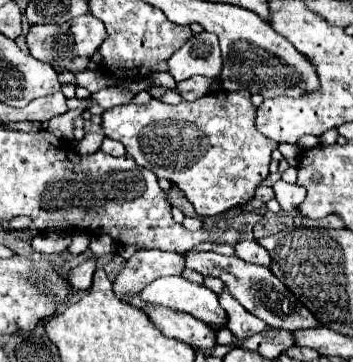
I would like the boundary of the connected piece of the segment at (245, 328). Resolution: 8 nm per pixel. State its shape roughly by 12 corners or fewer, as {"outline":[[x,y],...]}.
{"outline":[[227,290],[219,294],[229,328],[239,340],[269,328]]}

